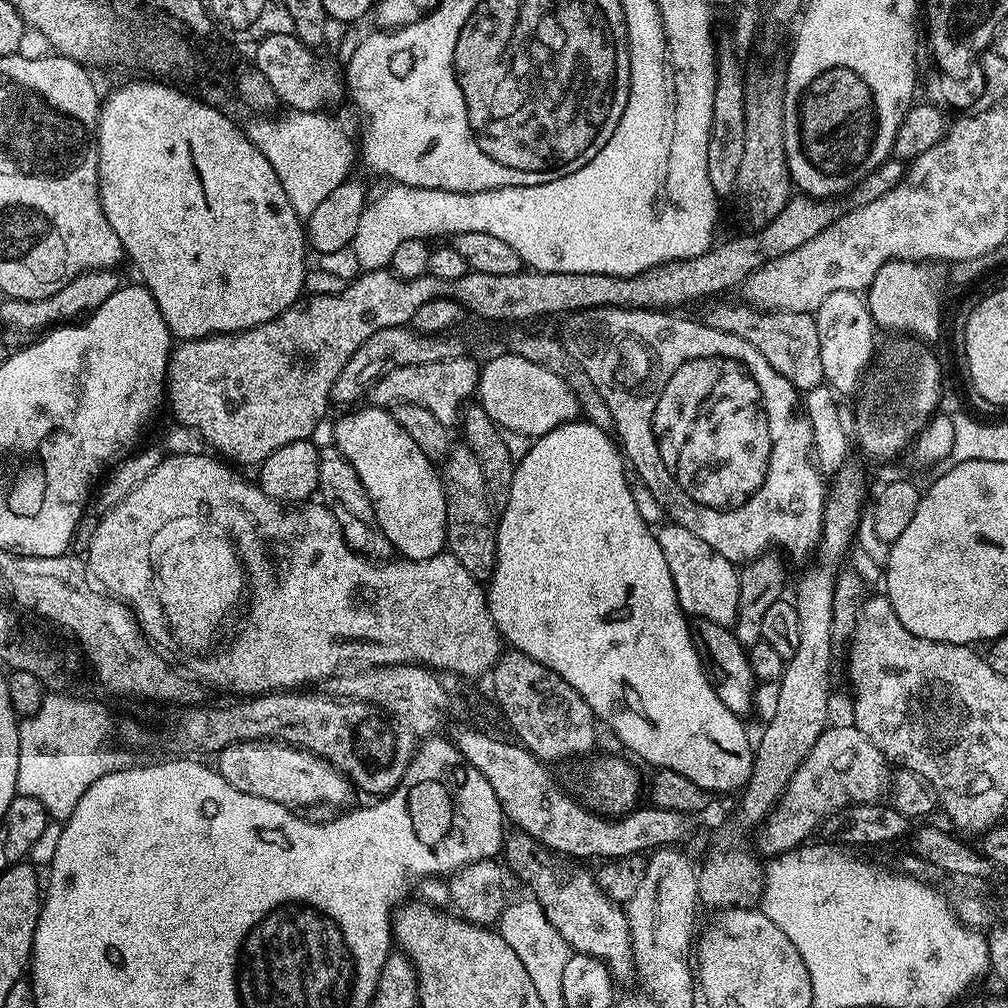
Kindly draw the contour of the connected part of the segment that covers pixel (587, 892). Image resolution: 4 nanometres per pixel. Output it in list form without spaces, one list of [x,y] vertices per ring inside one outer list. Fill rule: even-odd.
[[[516,830],[512,833],[504,841],[503,859],[511,871],[513,868],[532,887],[531,895],[537,904],[544,907],[550,926],[554,926],[554,930],[562,934],[562,938],[573,953],[600,959],[612,973],[614,981],[621,982],[628,979],[631,981],[636,967],[632,957],[627,911],[621,905],[615,904],[609,896],[602,894],[591,871],[559,876],[552,868],[540,868],[540,853],[542,853],[540,844],[522,831]]]

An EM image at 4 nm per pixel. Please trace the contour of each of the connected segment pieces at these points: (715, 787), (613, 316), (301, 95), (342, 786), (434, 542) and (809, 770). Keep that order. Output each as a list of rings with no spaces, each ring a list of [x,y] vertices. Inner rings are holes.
[[[577,418],[569,423],[550,430],[544,436],[535,437],[530,454],[522,458],[514,467],[514,478],[510,486],[510,498],[499,513],[496,526],[497,554],[496,567],[486,584],[488,609],[496,623],[501,637],[508,640],[513,649],[525,652],[542,666],[554,670],[590,706],[597,721],[604,724],[637,756],[653,769],[669,768],[702,786],[710,794],[716,792],[739,793],[752,776],[753,741],[748,741],[748,732],[744,729],[745,721],[722,706],[722,698],[714,694],[712,684],[704,673],[702,662],[698,658],[698,650],[692,641],[688,629],[689,617],[680,609],[678,594],[674,586],[674,578],[670,574],[670,566],[666,566],[666,558],[662,555],[662,546],[658,546],[655,531],[638,514],[638,506],[634,506],[634,494],[630,494],[626,460],[618,447],[617,441],[603,428],[594,426],[584,418]]]
[[[638,307],[587,308],[585,312],[573,312],[565,319],[568,321],[564,324],[562,343],[570,354],[570,358],[574,358],[574,362],[578,362],[582,366],[582,370],[586,370],[586,373],[590,374],[591,381],[598,388],[598,394],[602,394],[606,406],[610,406],[614,432],[622,446],[632,446],[632,428],[634,428],[634,436],[636,436],[636,416],[638,414],[646,424],[650,422],[650,436],[660,446],[658,456],[660,456],[664,470],[668,472],[672,482],[684,492],[688,502],[692,502],[692,504],[676,504],[676,506],[667,504],[664,510],[670,517],[671,523],[686,526],[686,530],[698,534],[698,538],[702,538],[702,542],[714,546],[714,550],[718,550],[718,554],[722,554],[722,558],[726,558],[731,564],[737,566],[743,566],[748,561],[757,560],[759,556],[765,555],[771,549],[768,547],[772,543],[776,543],[780,548],[785,548],[796,560],[802,559],[807,552],[815,553],[824,529],[826,493],[824,493],[823,478],[825,479],[825,477],[822,475],[821,469],[814,463],[812,424],[807,415],[799,414],[800,416],[798,416],[798,390],[793,384],[786,382],[786,378],[779,376],[774,370],[774,366],[770,366],[770,362],[766,362],[766,358],[762,358],[762,354],[758,354],[758,350],[754,350],[754,346],[750,346],[750,342],[746,342],[734,334],[714,330],[709,324],[705,324],[699,319],[696,319],[697,321],[683,320],[680,316],[672,315],[676,314],[668,310],[649,310]],[[706,356],[718,356],[718,362],[724,362],[724,366],[744,366],[744,376],[756,388],[756,406],[760,408],[760,416],[764,420],[768,420],[768,448],[766,448],[764,464],[760,470],[762,472],[760,480],[746,494],[736,496],[736,498],[728,498],[724,502],[722,500],[706,500],[706,496],[708,496],[706,492],[738,492],[738,476],[740,474],[738,474],[738,464],[734,466],[732,458],[724,460],[722,456],[720,458],[718,456],[696,456],[696,452],[704,452],[704,450],[692,448],[692,456],[686,456],[684,462],[680,458],[678,462],[670,464],[670,460],[664,454],[664,448],[666,448],[664,438],[666,436],[652,434],[652,430],[658,430],[658,408],[660,408],[660,404],[664,404],[664,412],[670,418],[674,416],[676,420],[680,420],[682,430],[674,430],[676,432],[674,438],[678,442],[682,440],[682,448],[686,446],[684,444],[686,440],[692,440],[692,434],[696,434],[696,430],[692,432],[692,428],[696,428],[696,424],[700,426],[700,416],[704,416],[704,412],[700,414],[700,408],[704,408],[706,404],[700,404],[694,398],[676,396],[676,384],[674,384],[676,382],[676,368],[678,368],[678,364],[682,364],[684,360],[690,360],[690,358],[692,358],[692,366],[700,364],[700,362],[704,362]],[[778,386],[784,386],[784,390],[786,390],[786,394],[784,394],[786,396],[786,452],[776,452],[778,430],[780,430],[778,428],[778,420],[780,420],[778,392],[776,392]]]
[[[274,34],[267,36],[255,45],[256,64],[255,71],[266,76],[266,82],[274,86],[277,101],[288,103],[289,109],[298,112],[318,112],[331,109],[331,104],[336,104],[340,99],[345,99],[346,84],[336,73],[332,64],[324,60],[315,60],[312,57],[313,49],[303,44],[294,34]]]
[[[245,740],[232,744],[223,748],[215,760],[216,771],[226,778],[226,782],[230,782],[230,786],[234,786],[234,790],[254,794],[254,798],[270,798],[270,802],[297,809],[308,804],[328,804],[337,810],[344,810],[353,803],[354,785],[344,773],[320,756],[302,748],[293,748],[290,744],[281,744],[279,740]]]
[[[369,406],[342,417],[334,426],[333,445],[350,461],[367,492],[375,518],[393,549],[405,559],[424,561],[445,549],[447,516],[444,484],[437,474],[435,463],[419,449],[414,438],[396,420],[395,415],[383,407]]]
[[[851,723],[835,724],[824,729],[824,733],[789,782],[788,789],[780,795],[780,803],[769,812],[764,823],[759,825],[754,844],[761,857],[773,858],[784,852],[794,851],[803,845],[809,839],[807,836],[811,832],[815,833],[829,816],[836,815],[850,804],[875,804],[883,797],[880,796],[883,792],[885,795],[890,784],[889,761],[878,750],[878,746],[874,746],[874,742],[870,742],[870,738],[866,738],[866,734],[859,732]]]

